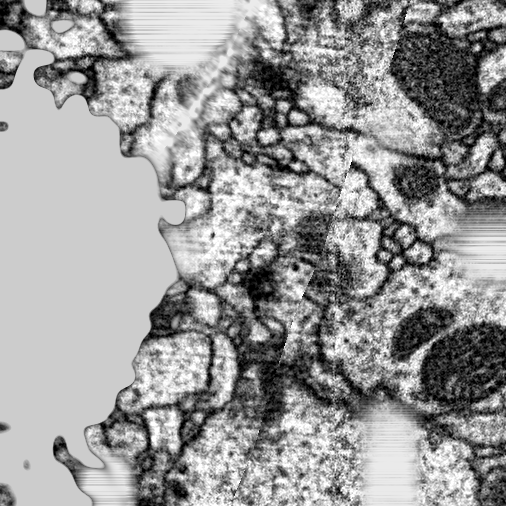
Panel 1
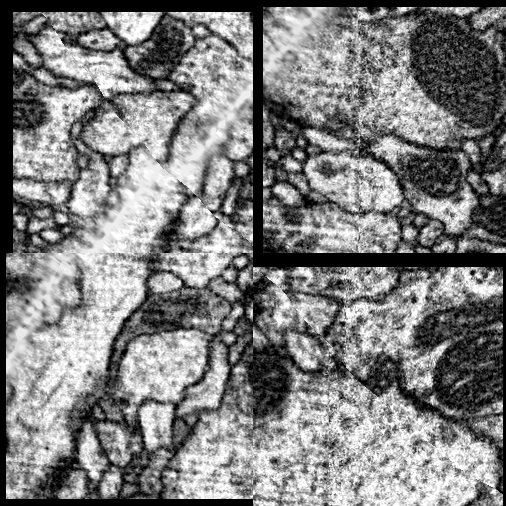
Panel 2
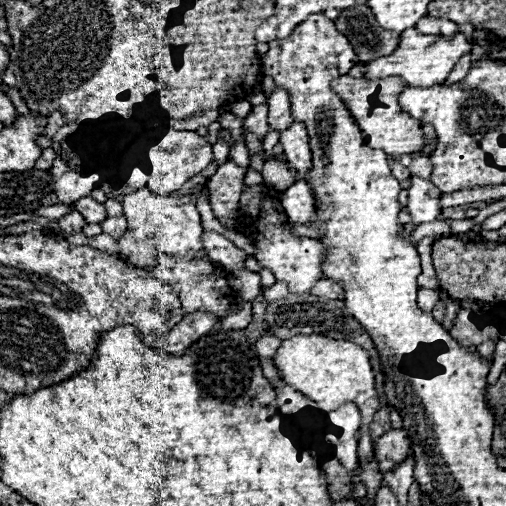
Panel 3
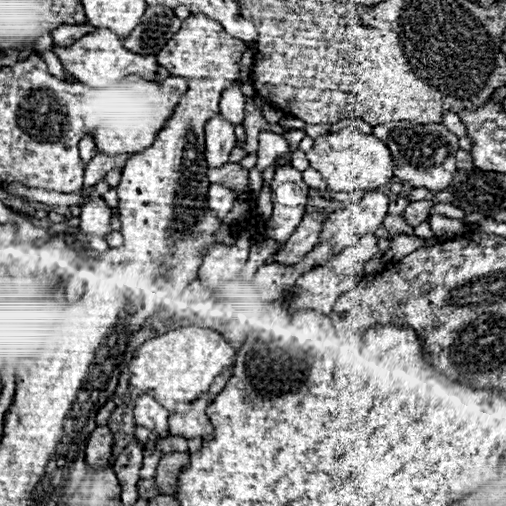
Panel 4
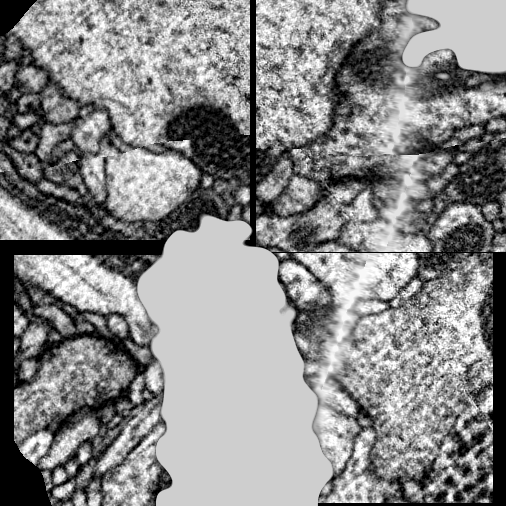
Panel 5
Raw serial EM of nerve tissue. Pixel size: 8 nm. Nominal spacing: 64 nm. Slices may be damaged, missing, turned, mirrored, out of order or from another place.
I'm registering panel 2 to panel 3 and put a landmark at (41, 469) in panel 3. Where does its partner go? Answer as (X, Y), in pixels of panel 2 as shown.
(448, 480)

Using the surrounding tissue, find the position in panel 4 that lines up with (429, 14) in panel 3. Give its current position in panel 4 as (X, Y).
(84, 16)

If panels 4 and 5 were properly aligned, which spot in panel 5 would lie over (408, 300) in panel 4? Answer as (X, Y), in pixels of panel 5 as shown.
(340, 144)

